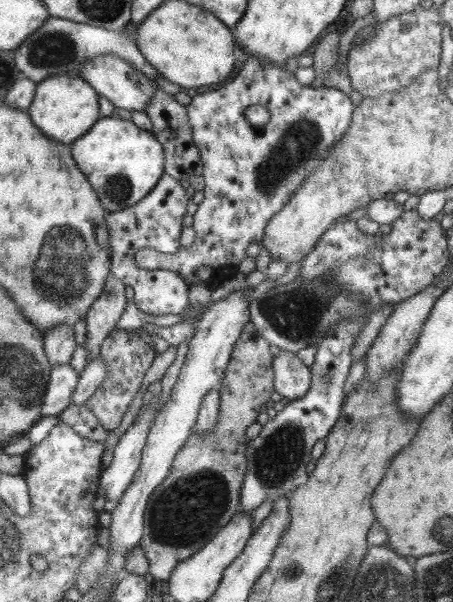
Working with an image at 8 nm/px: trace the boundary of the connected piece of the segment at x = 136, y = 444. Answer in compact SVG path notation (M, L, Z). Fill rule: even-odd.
M158 397L152 402L150 408L145 409L120 436L118 443L114 446L110 466L101 471L100 487L104 490L105 500L103 511L110 512L120 503L122 495L131 485L132 478L139 469L157 399Z

